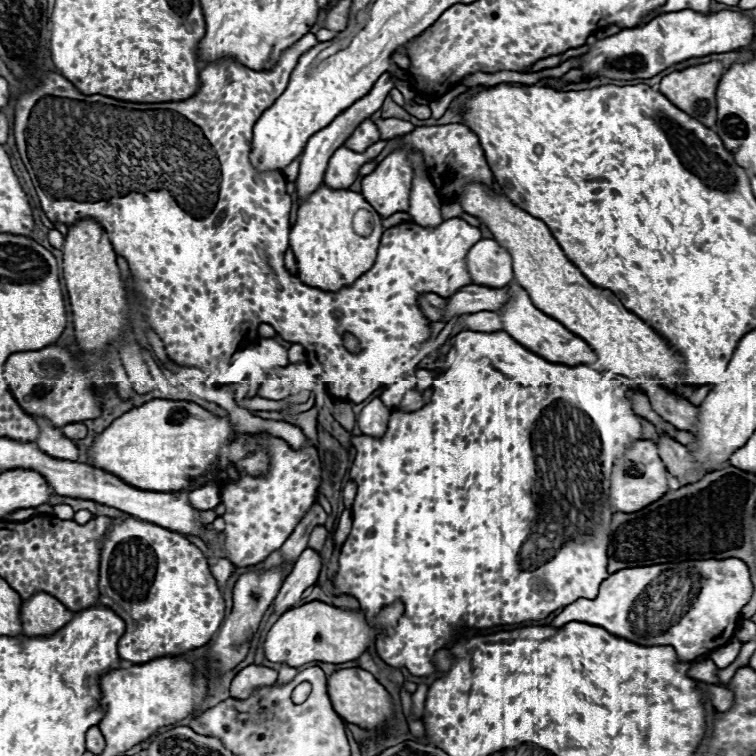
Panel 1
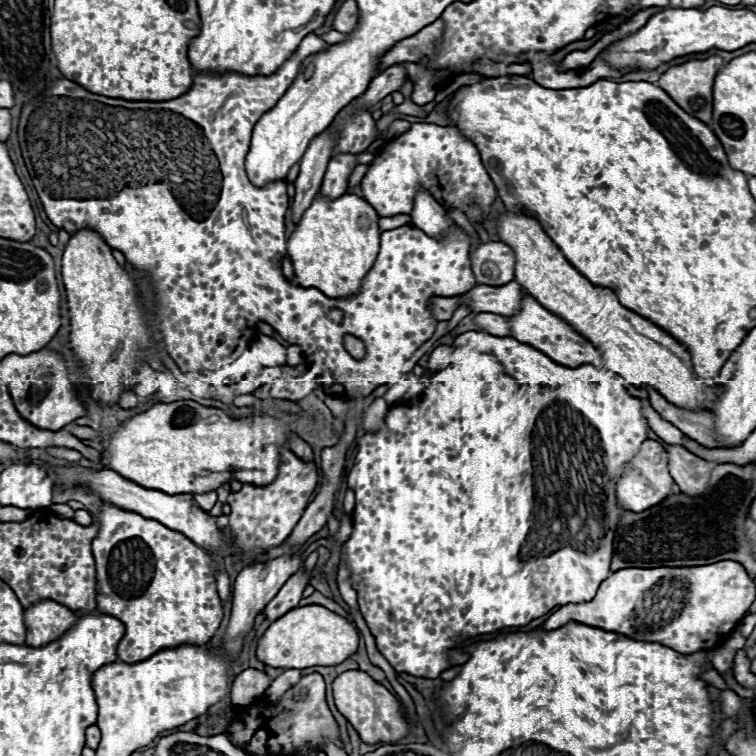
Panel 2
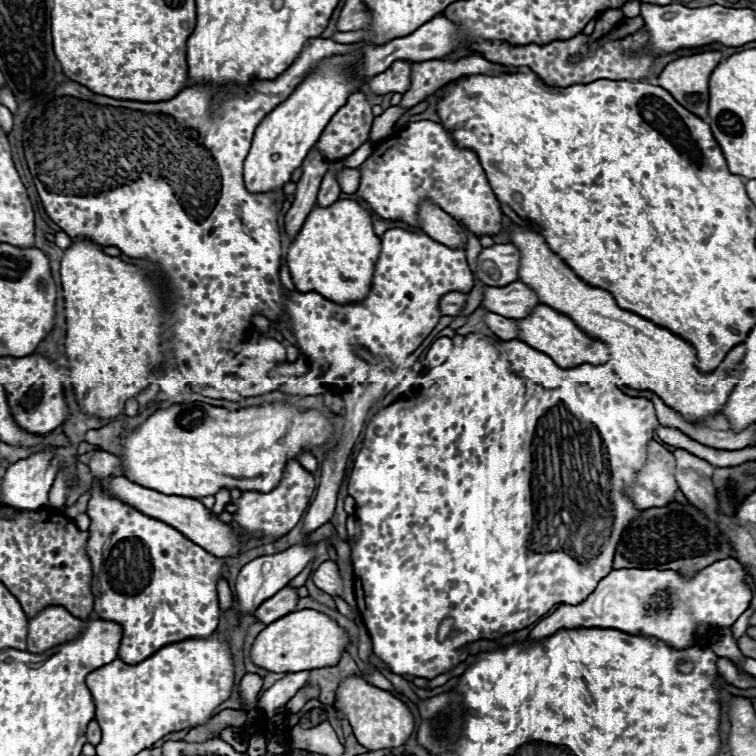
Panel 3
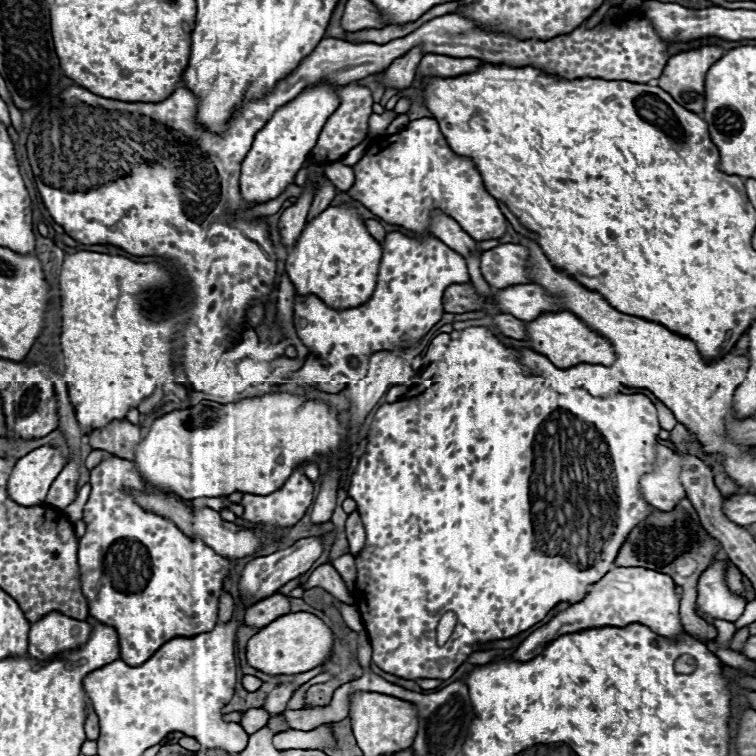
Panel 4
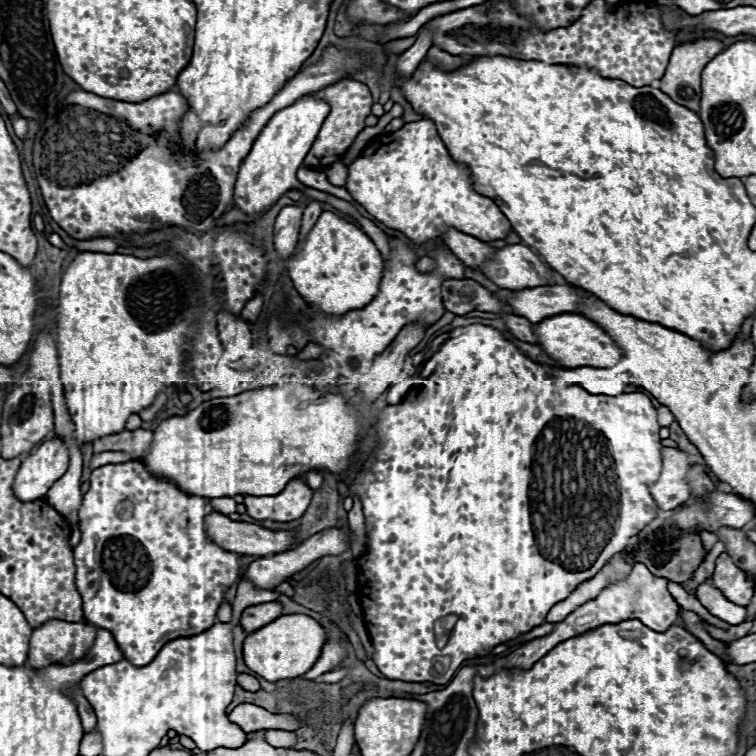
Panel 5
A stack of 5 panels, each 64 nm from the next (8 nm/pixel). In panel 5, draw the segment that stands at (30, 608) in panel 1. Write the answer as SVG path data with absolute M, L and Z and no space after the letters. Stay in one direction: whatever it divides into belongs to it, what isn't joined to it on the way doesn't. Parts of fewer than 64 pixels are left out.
M48 620L32 630L28 664L46 668L52 664L70 664L80 660L90 650L96 638L96 626L86 622Z

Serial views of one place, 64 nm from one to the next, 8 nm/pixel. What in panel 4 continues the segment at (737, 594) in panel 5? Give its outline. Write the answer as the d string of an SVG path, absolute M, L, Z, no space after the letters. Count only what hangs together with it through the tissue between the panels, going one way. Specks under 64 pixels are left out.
M728 570L728 586L730 586L734 592L746 596L746 588L744 588L744 584L742 584L742 574L740 574L738 570Z

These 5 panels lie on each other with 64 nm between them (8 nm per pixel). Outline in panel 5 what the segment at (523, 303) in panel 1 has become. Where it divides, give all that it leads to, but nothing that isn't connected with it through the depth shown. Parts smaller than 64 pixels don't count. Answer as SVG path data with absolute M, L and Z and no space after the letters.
M564 312L556 316L548 316L536 326L536 340L538 346L560 366L566 368L578 368L578 366L594 366L594 368L610 368L620 362L622 352L616 346L616 342L594 322L586 320L580 314Z

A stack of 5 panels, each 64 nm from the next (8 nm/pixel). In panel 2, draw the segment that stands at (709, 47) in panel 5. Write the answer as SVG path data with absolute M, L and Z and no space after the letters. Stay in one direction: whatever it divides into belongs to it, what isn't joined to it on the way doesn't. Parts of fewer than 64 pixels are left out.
M720 56L690 60L662 74L658 86L690 116L708 124L712 120L712 86L722 66Z

